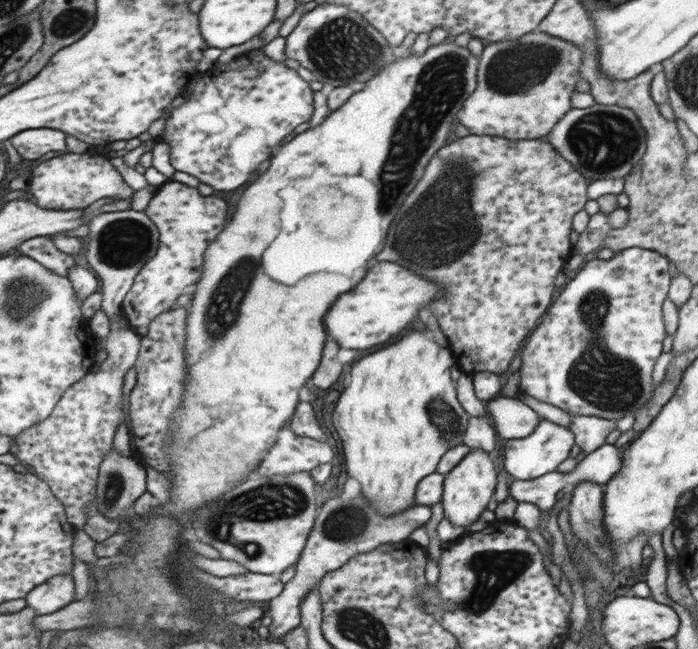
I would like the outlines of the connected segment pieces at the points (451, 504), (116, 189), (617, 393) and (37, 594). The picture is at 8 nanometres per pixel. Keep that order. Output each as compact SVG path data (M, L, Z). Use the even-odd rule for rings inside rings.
M472 449L445 475L441 498L444 517L450 520L453 525L468 528L487 509L486 506L492 500L492 494L495 492L497 480L496 468L494 468L494 462L490 459L490 454L479 449Z
M86 152L78 153L63 153L58 154L57 157L52 157L46 161L41 162L32 170L30 176L28 191L36 198L36 206L51 210L72 210L72 209L86 209L91 204L103 198L116 199L115 202L130 199L134 191L121 176L112 163L110 158L101 152Z
M637 247L616 251L615 255L608 260L597 258L584 262L576 273L569 276L567 283L557 291L546 316L542 318L542 324L534 332L531 332L532 336L528 338L526 346L523 347L521 352L522 365L518 371L521 374L520 390L532 398L536 398L536 400L558 406L570 415L598 416L615 421L624 418L624 416L632 415L632 409L645 405L655 391L652 386L652 370L654 370L658 356L662 354L662 340L668 335L663 319L663 303L667 299L671 283L668 262L669 260L659 252Z
M62 573L34 588L25 598L28 607L40 615L47 615L74 606L75 594L71 573Z

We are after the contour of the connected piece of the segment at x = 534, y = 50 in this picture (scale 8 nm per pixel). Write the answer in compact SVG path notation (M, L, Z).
M534 30L514 40L489 43L483 50L478 56L478 88L458 112L460 124L470 132L478 136L502 136L508 140L526 140L528 136L528 140L534 140L546 136L572 109L572 94L576 90L576 82L581 78L581 61L585 55L581 48L567 40Z

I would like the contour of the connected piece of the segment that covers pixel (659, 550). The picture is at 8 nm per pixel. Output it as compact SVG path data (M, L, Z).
M660 534L650 536L649 545L655 551L652 562L646 572L645 583L650 587L652 598L660 601L660 604L671 604L671 598L667 591L667 555L663 551L663 538Z

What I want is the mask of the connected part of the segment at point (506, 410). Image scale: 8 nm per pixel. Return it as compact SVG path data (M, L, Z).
M516 397L490 399L487 412L491 414L498 434L507 440L526 438L542 419Z

